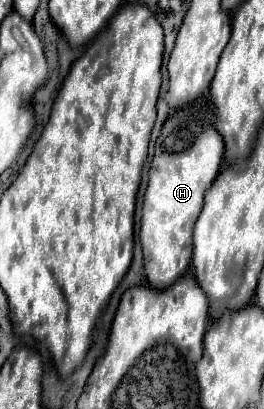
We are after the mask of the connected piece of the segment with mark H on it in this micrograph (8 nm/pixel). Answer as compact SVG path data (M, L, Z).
M206 128L206 132L194 136L194 144L186 144L182 152L162 152L162 148L156 148L158 156L152 158L140 226L144 268L152 288L168 288L190 264L194 224L204 206L204 194L218 176L224 158L224 142L218 140L218 136L214 128Z

